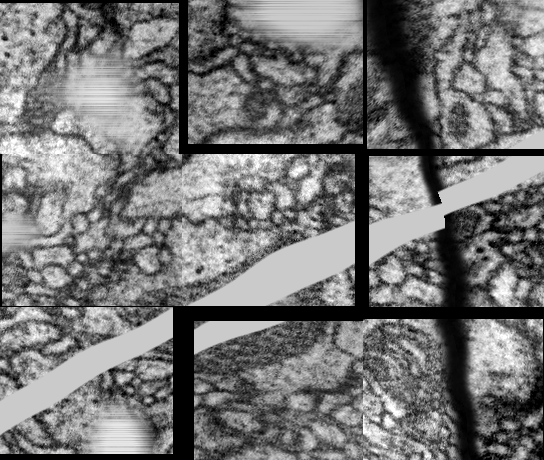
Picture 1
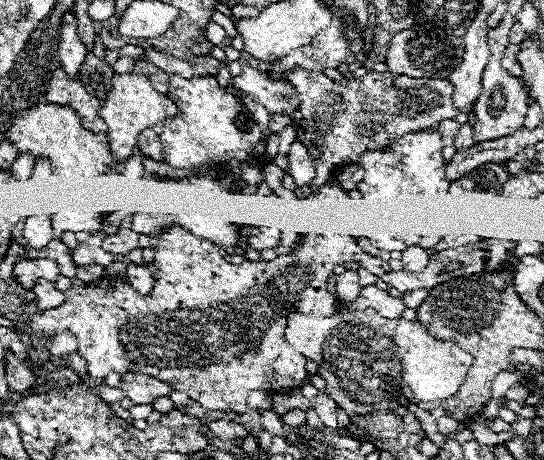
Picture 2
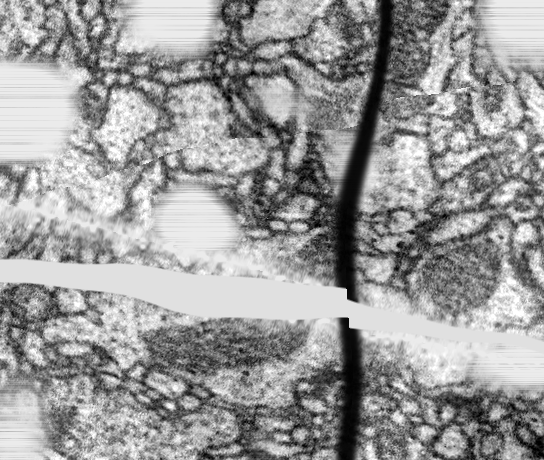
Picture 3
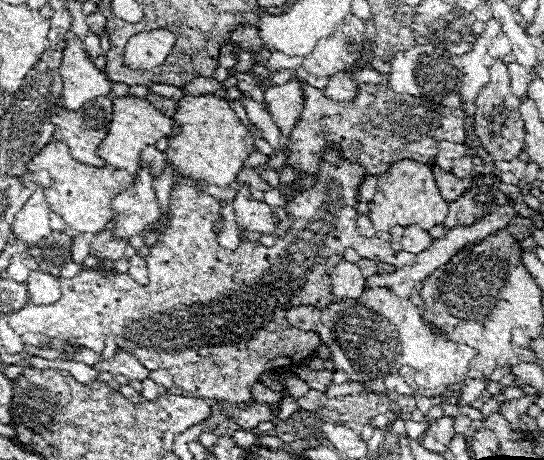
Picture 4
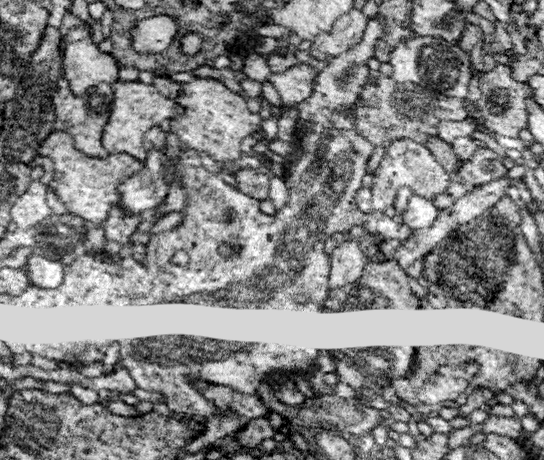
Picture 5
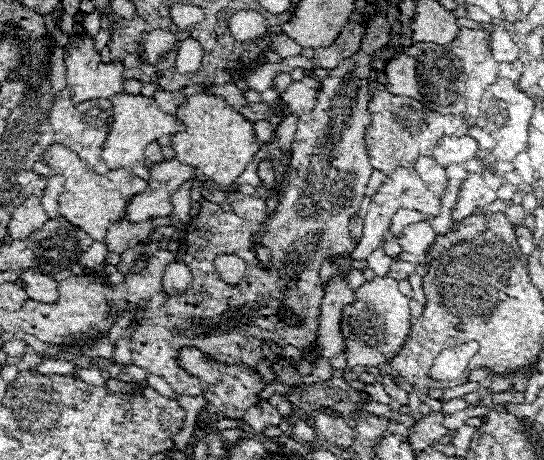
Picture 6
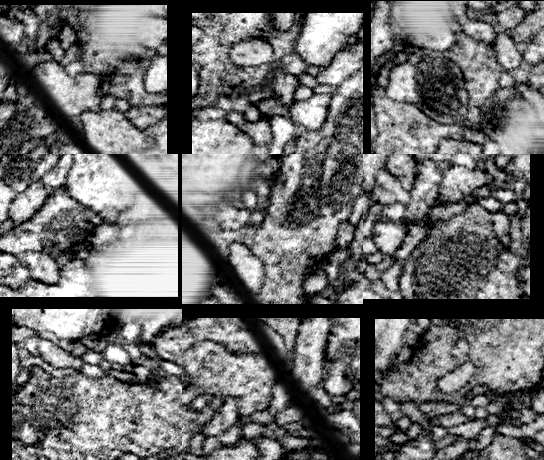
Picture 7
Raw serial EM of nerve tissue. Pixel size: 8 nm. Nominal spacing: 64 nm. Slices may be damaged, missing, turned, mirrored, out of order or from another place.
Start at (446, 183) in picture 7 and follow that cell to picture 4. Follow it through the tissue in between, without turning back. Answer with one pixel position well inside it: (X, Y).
(476, 203)

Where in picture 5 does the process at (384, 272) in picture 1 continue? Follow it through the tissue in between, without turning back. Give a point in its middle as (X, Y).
(349, 264)

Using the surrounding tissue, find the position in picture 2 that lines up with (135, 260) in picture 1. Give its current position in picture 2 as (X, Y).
(128, 281)

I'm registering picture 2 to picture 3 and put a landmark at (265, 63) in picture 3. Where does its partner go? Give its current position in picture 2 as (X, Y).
(270, 68)

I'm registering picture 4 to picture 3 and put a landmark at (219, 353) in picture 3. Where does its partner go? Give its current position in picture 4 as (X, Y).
(185, 336)

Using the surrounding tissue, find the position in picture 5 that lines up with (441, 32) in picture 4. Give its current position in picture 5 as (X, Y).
(442, 26)

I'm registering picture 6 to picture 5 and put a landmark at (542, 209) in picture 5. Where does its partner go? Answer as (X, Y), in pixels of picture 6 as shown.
(539, 236)

